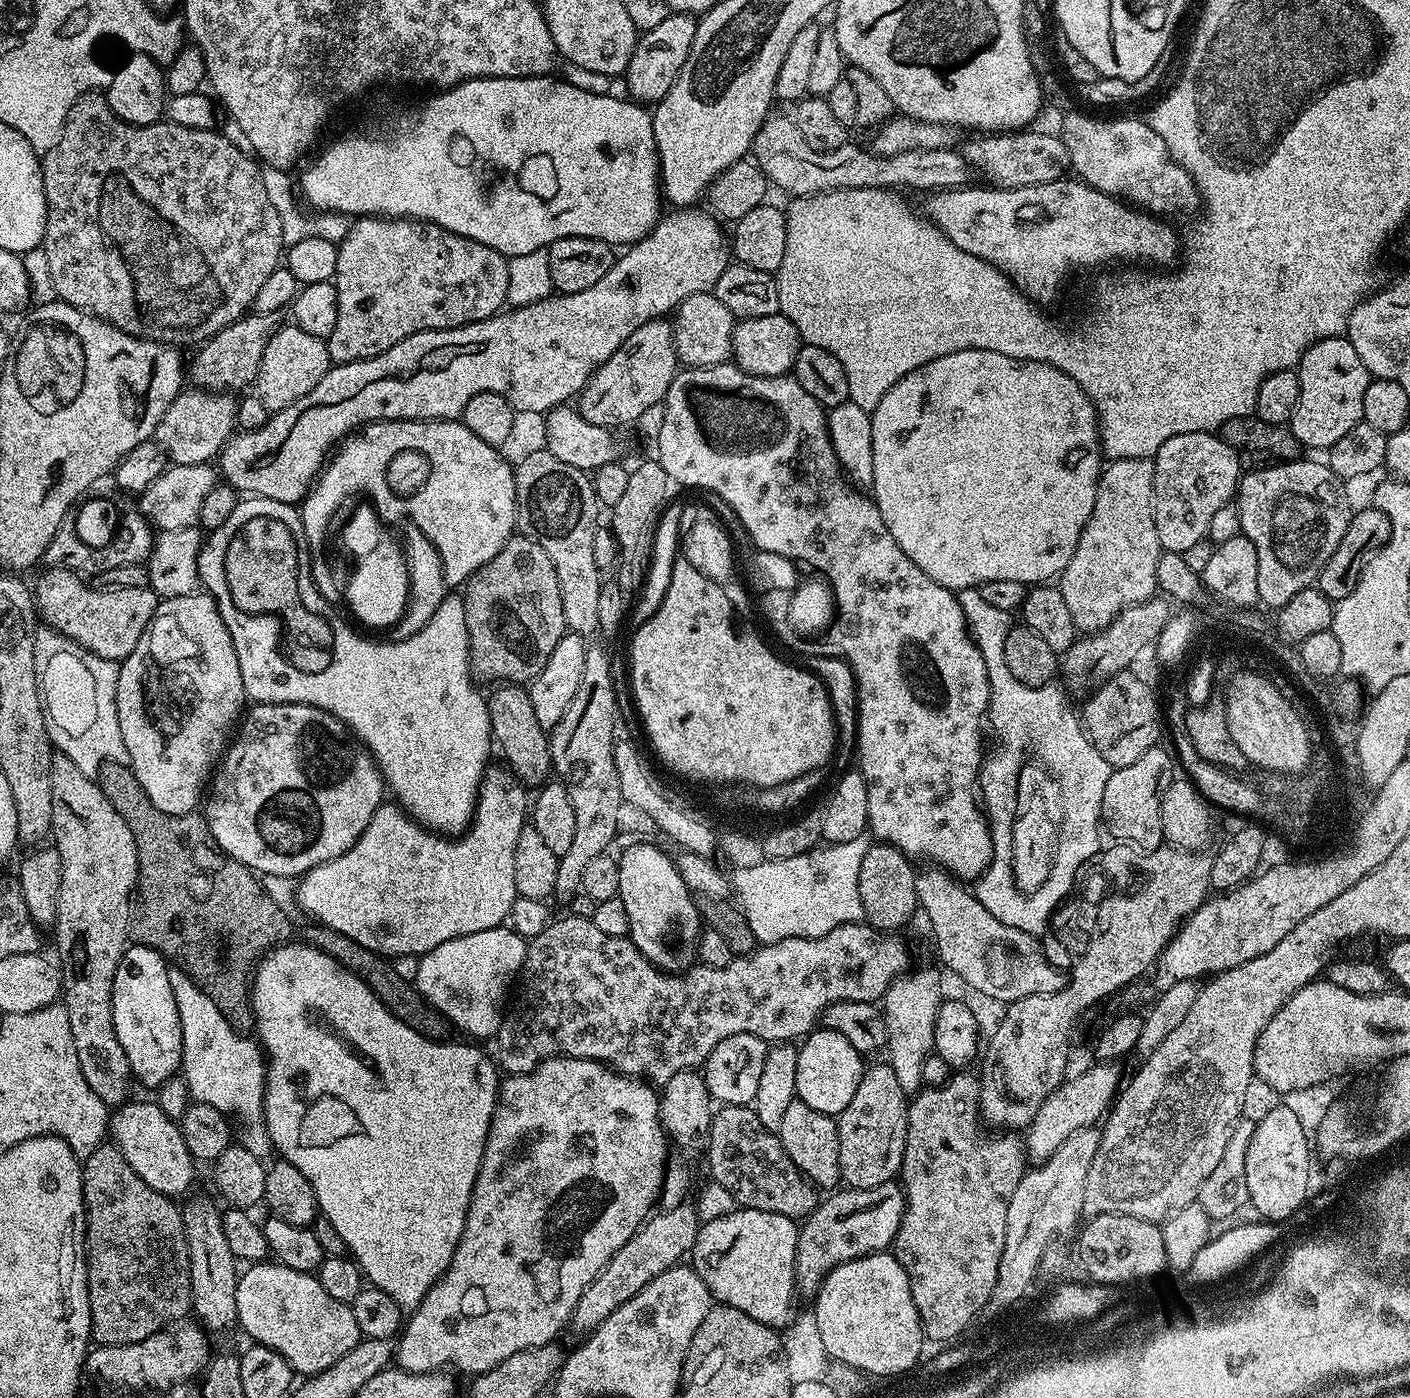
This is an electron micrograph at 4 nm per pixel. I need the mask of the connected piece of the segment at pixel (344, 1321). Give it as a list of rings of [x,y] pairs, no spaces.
[[[261,1262],[248,1267],[245,1267],[239,1273],[236,1281],[236,1319],[239,1327],[244,1327],[244,1332],[249,1336],[249,1341],[266,1346],[271,1352],[276,1352],[286,1361],[286,1363],[292,1368],[293,1373],[299,1374],[301,1377],[307,1378],[309,1376],[315,1376],[317,1372],[324,1372],[330,1366],[334,1366],[341,1360],[342,1357],[350,1350],[354,1350],[354,1346],[360,1343],[362,1337],[360,1334],[360,1327],[358,1322],[354,1322],[354,1314],[351,1307],[342,1302],[338,1302],[334,1298],[330,1298],[330,1294],[326,1294],[326,1290],[322,1290],[319,1279],[313,1273],[299,1272],[298,1270],[290,1270],[285,1264],[277,1264],[275,1262]]]

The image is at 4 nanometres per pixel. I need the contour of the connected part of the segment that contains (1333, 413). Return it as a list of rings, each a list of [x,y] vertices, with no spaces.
[[[1343,335],[1322,338],[1311,344],[1302,354],[1296,377],[1300,383],[1300,393],[1290,427],[1294,438],[1298,438],[1298,442],[1305,449],[1330,449],[1334,442],[1338,442],[1338,438],[1343,438],[1350,430],[1354,430],[1356,424],[1363,421],[1362,398],[1366,398],[1366,386],[1374,377],[1362,362],[1362,358],[1358,358],[1358,350],[1354,350],[1354,346]]]

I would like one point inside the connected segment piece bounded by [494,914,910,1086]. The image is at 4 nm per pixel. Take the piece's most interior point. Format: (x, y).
(585, 994)

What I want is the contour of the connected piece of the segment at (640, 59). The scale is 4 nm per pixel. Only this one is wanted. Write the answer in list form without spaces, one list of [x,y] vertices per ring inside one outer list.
[[[683,12],[670,18],[662,18],[658,26],[639,33],[634,50],[630,54],[628,68],[622,77],[623,83],[628,83],[627,95],[631,99],[652,106],[668,93],[690,54],[697,23],[695,15]]]

